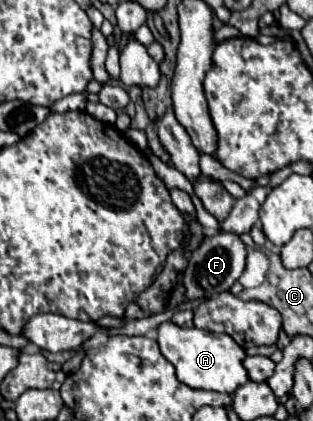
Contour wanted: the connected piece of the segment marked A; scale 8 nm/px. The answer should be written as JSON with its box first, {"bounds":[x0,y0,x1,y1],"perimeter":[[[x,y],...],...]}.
{"bounds":[157,321,247,393],"perimeter":[[[171,321],[159,325],[157,329],[159,337],[159,349],[165,355],[169,363],[177,369],[177,379],[193,389],[207,389],[207,391],[219,391],[219,393],[233,393],[239,385],[247,383],[247,371],[243,367],[245,351],[229,337],[219,333],[209,333],[205,329],[183,329]]]}

